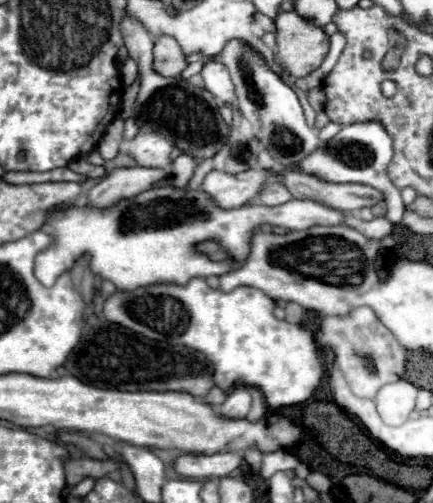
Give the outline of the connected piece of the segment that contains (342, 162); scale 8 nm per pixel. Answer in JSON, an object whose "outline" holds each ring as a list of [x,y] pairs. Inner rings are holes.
{"outline":[[[363,122],[363,124],[343,126],[329,144],[321,144],[311,156],[307,156],[307,160],[299,164],[299,170],[319,176],[323,180],[331,180],[331,182],[357,182],[357,184],[367,184],[377,188],[387,200],[389,220],[393,224],[399,224],[405,212],[405,204],[401,200],[399,188],[393,186],[385,174],[387,164],[391,162],[391,156],[393,156],[391,138],[387,136],[385,128],[379,122]]]}

